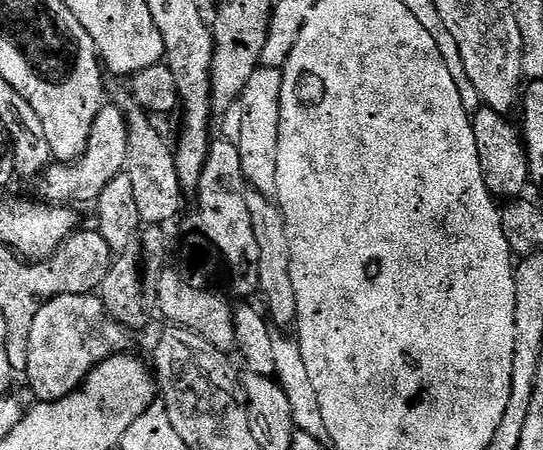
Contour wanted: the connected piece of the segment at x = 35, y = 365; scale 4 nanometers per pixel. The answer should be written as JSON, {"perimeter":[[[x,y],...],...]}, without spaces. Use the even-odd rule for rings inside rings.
{"perimeter":[[[96,293],[61,294],[49,302],[44,302],[35,316],[35,324],[31,324],[29,337],[27,374],[28,377],[33,377],[34,399],[37,402],[54,402],[75,392],[101,362],[130,349],[129,334],[130,331],[126,327],[120,326],[112,318]]]}

